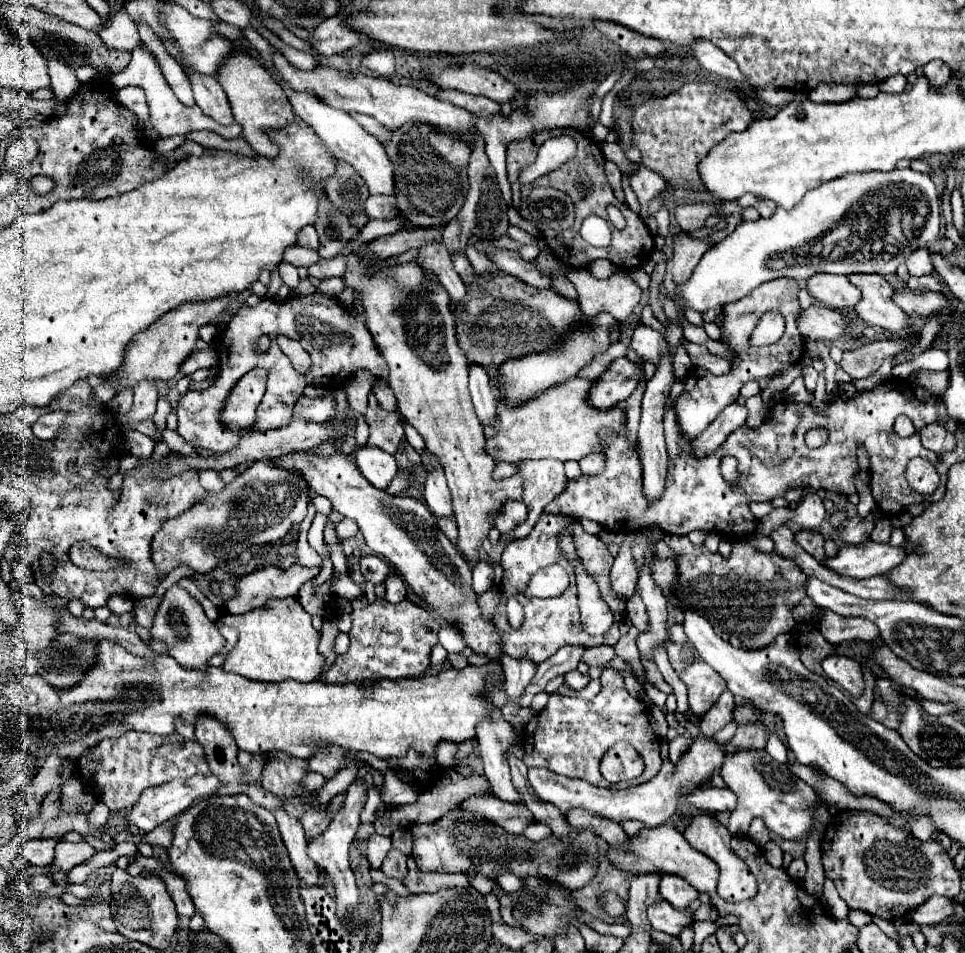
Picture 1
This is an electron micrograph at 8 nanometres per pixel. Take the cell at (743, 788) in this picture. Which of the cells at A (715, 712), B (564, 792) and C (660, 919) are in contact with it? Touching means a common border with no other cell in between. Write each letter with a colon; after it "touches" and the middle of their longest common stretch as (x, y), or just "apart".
A: apart
B: touches (739, 752)
C: apart

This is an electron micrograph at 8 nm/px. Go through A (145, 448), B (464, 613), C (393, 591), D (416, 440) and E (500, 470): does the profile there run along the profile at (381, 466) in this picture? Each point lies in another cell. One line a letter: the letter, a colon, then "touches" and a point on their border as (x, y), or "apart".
A: apart
B: touches (366, 478)
C: apart
D: apart
E: apart

